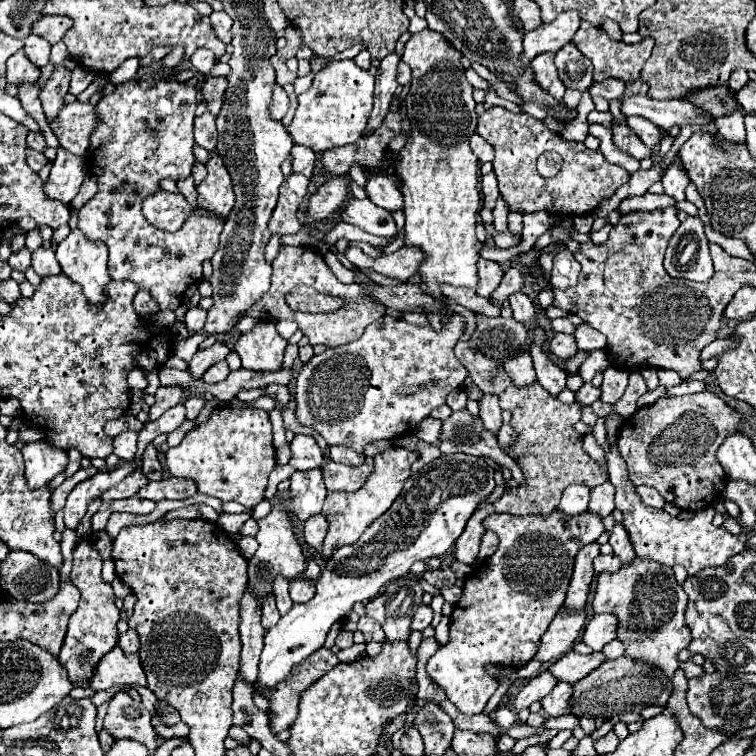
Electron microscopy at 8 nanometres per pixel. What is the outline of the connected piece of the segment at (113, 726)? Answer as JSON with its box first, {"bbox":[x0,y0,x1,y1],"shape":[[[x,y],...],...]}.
{"bbox":[104,693,156,753],"shape":[[[116,693],[108,705],[108,713],[104,717],[104,727],[108,729],[110,735],[116,739],[130,737],[136,741],[146,743],[146,747],[156,753],[156,731],[150,723],[150,713],[148,709],[140,703],[134,701],[128,693]]]}

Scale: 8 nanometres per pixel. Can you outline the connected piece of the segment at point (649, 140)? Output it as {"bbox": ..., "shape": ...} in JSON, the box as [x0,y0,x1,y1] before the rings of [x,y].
{"bbox":[626,117,662,149],"shape":[[[628,117],[626,123],[628,123],[628,127],[630,127],[632,131],[636,131],[636,135],[642,139],[642,143],[644,143],[648,149],[654,149],[654,147],[660,143],[662,133],[660,133],[660,129],[658,129],[652,121],[646,121],[646,119],[642,119],[642,117]]]}

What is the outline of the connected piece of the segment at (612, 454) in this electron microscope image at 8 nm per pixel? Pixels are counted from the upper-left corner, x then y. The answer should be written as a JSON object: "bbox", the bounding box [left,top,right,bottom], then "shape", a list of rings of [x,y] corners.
{"bbox":[606,413,748,577],"shape":[[[608,413],[606,415],[606,439],[610,443],[610,451],[606,451],[606,461],[608,461],[608,475],[612,485],[616,487],[616,509],[620,509],[624,513],[624,521],[622,525],[626,527],[630,541],[636,549],[638,557],[650,557],[652,561],[658,561],[662,565],[684,565],[688,575],[692,577],[694,573],[700,573],[706,567],[718,567],[718,565],[726,565],[726,561],[744,551],[746,549],[746,541],[748,541],[748,533],[740,533],[740,535],[732,535],[730,531],[726,531],[724,527],[714,527],[712,525],[712,517],[716,513],[714,507],[706,507],[702,511],[696,511],[696,515],[688,521],[678,519],[668,515],[664,509],[654,509],[642,503],[642,499],[636,493],[634,483],[628,479],[628,469],[626,469],[626,461],[620,457],[618,447],[616,447],[616,439],[618,439],[618,429],[620,429],[622,417],[618,413]]]}

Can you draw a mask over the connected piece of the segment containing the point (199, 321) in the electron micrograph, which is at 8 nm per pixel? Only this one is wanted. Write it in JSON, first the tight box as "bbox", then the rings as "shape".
{"bbox":[186,307,206,331],"shape":[[[200,307],[188,309],[188,313],[186,313],[186,329],[188,331],[202,331],[204,321],[206,321],[206,311],[204,309],[200,309]]]}

